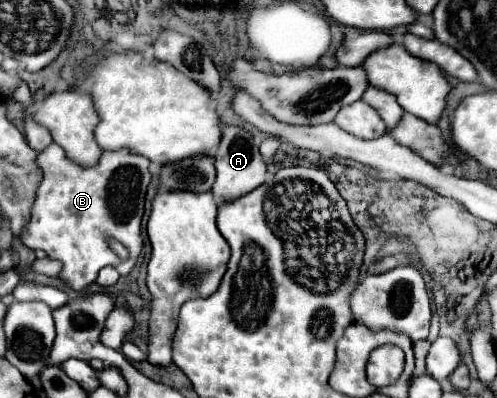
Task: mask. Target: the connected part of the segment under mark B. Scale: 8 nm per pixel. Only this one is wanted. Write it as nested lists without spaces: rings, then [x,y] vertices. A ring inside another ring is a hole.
[[[53,142],[39,154],[37,162],[45,178],[37,190],[33,216],[21,238],[23,244],[33,250],[45,250],[49,258],[59,260],[63,264],[59,278],[77,292],[93,284],[99,270],[105,266],[115,266],[127,276],[143,250],[141,218],[145,192],[151,180],[149,160],[129,150],[113,150],[103,152],[99,164],[83,168],[71,162],[63,148]],[[107,236],[117,238],[129,248],[129,260],[119,260],[107,246]]]

